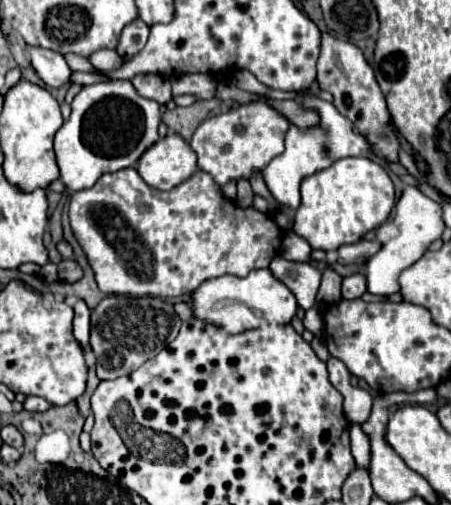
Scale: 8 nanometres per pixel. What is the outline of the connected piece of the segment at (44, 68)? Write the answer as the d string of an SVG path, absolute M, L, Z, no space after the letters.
M28 46L28 50L32 56L32 66L38 76L46 82L46 86L62 88L72 82L72 68L66 64L64 56L60 56L58 52L48 52L44 48Z

